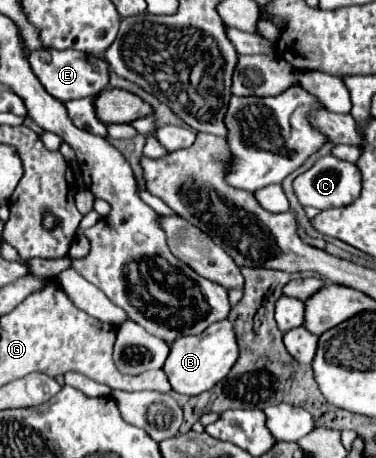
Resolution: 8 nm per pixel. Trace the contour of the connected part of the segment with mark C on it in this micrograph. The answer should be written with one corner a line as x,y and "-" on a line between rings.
322,156
314,162
312,168
296,176
292,182
292,190
302,206
314,206
318,210
338,208
354,202
360,194
360,170
356,170
356,164
334,158
334,156

